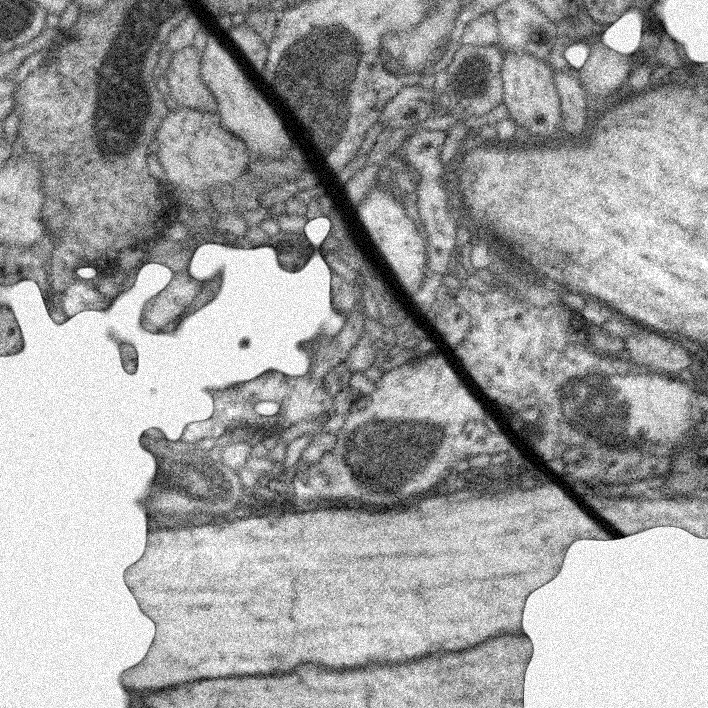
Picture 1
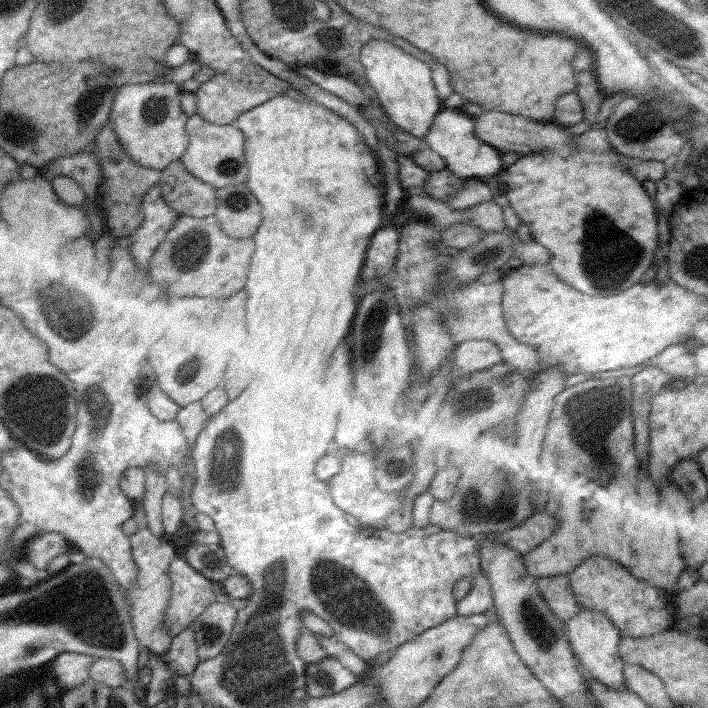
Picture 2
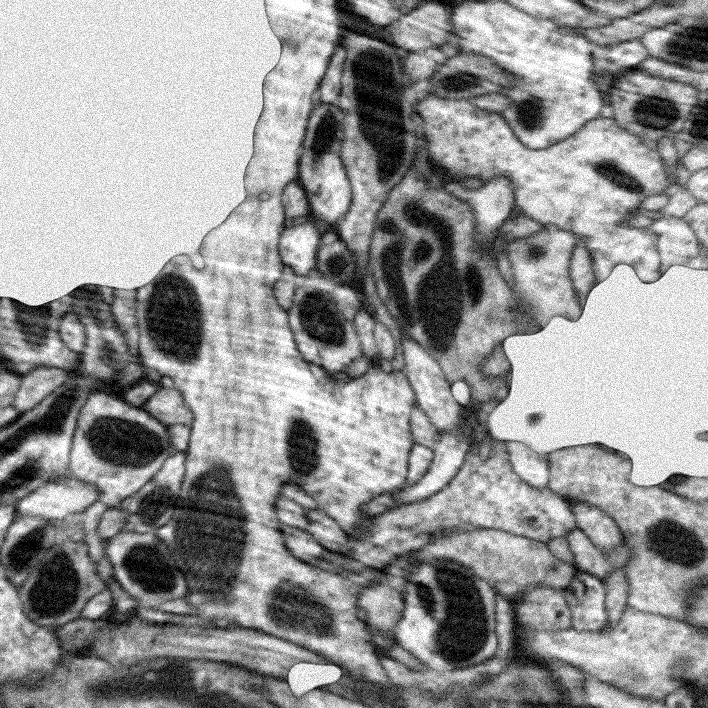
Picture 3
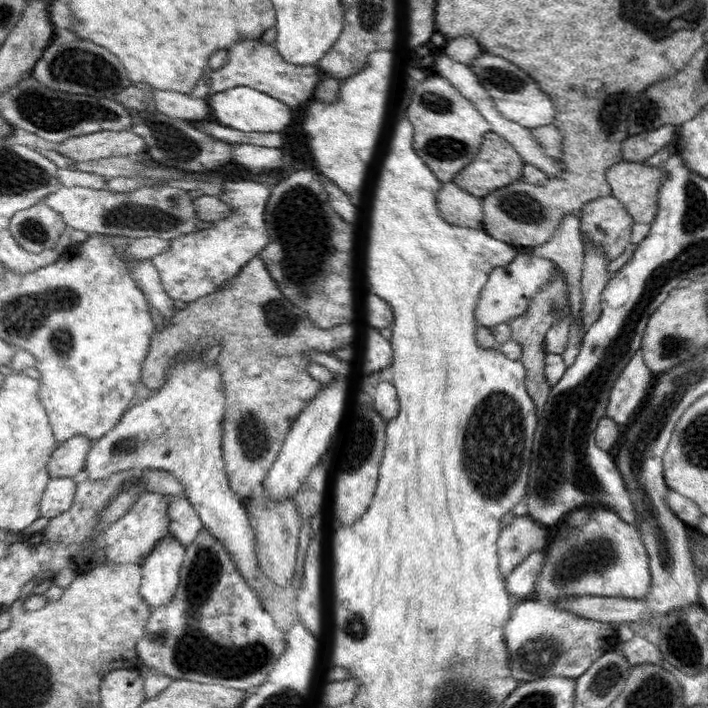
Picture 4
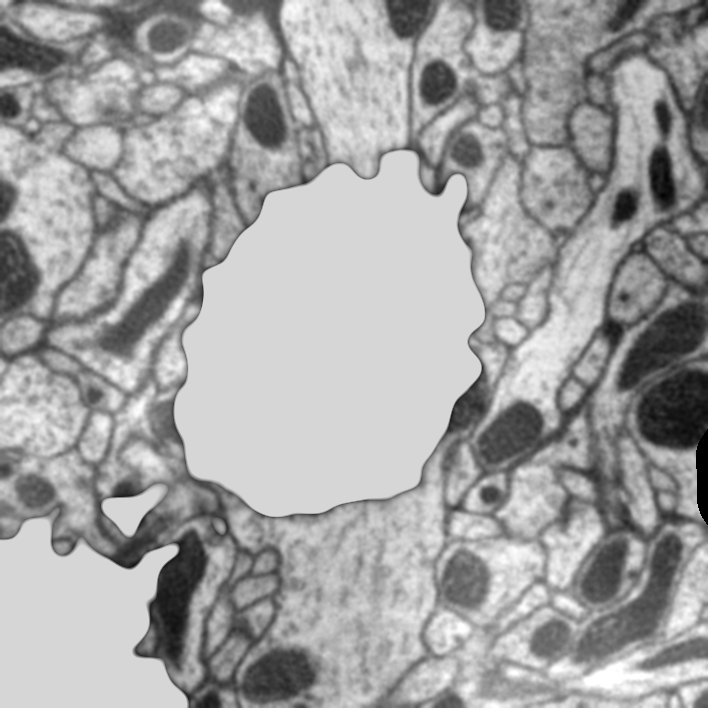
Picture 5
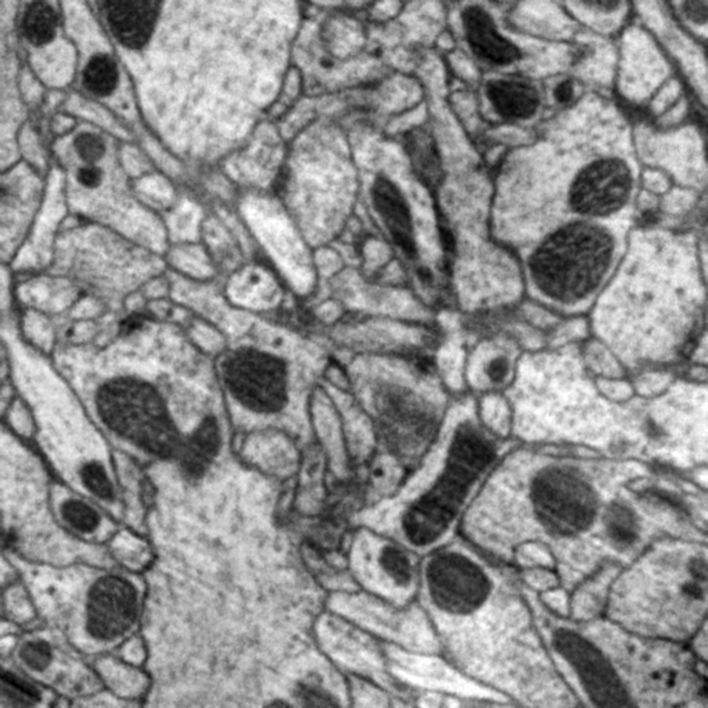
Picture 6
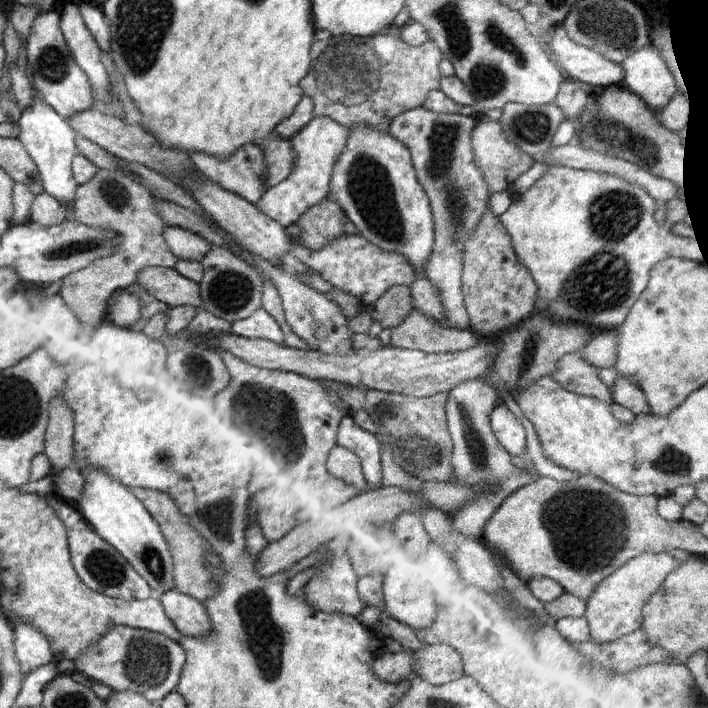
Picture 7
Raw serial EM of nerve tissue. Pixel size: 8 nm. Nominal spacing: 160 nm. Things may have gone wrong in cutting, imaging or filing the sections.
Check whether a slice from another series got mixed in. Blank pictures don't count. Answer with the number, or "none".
1

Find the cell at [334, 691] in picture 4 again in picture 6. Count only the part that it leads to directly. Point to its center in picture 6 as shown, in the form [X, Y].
[410, 628]

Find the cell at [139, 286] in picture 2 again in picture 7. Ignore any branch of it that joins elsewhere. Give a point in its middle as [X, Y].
[282, 428]

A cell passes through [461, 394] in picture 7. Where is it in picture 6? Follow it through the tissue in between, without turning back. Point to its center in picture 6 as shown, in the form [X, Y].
[424, 516]

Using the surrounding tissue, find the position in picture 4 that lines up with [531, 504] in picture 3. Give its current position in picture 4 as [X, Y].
[170, 648]

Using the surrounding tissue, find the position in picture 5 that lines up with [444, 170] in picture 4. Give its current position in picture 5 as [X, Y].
[427, 115]

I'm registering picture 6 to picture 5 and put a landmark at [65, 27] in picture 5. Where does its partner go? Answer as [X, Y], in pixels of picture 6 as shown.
[504, 29]

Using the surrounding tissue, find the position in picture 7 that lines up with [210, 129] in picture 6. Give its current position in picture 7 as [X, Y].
[217, 169]

